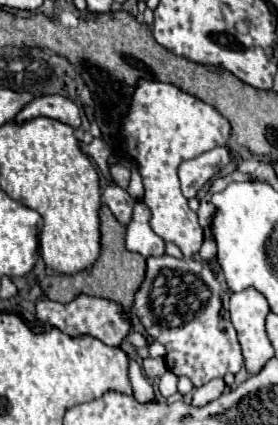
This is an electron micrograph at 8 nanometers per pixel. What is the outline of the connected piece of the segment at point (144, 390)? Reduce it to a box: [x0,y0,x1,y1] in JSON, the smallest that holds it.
[128,360,154,402]

